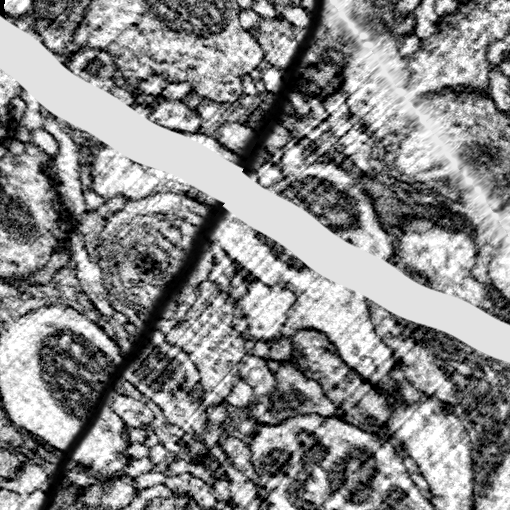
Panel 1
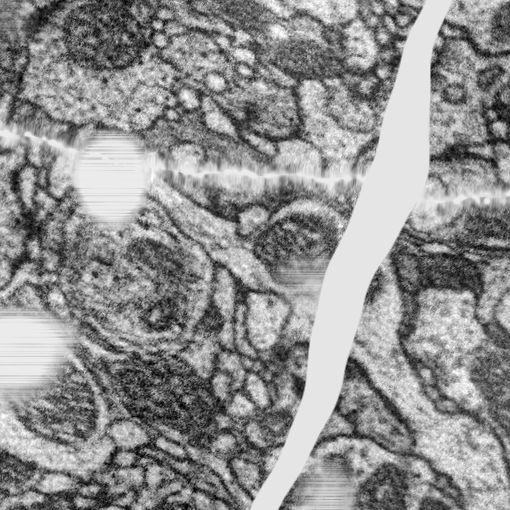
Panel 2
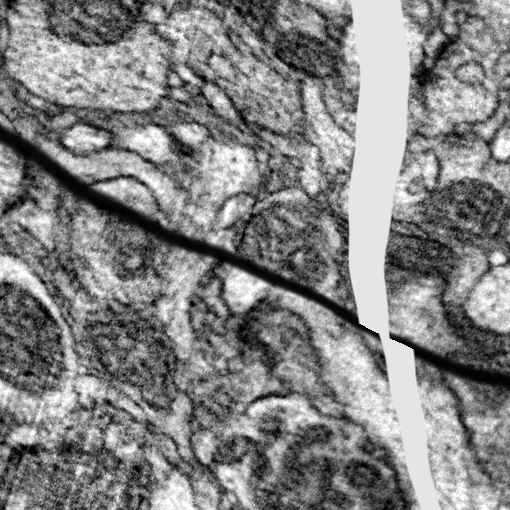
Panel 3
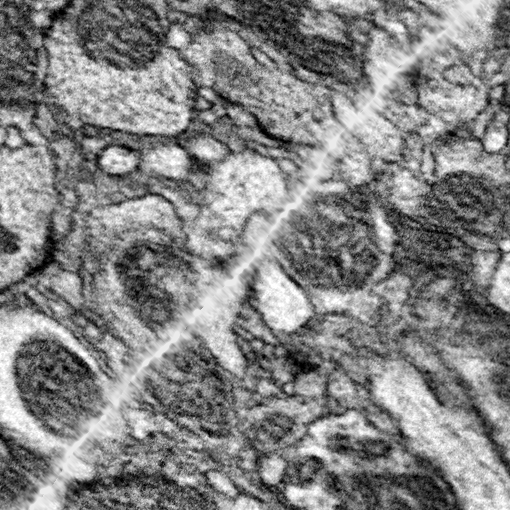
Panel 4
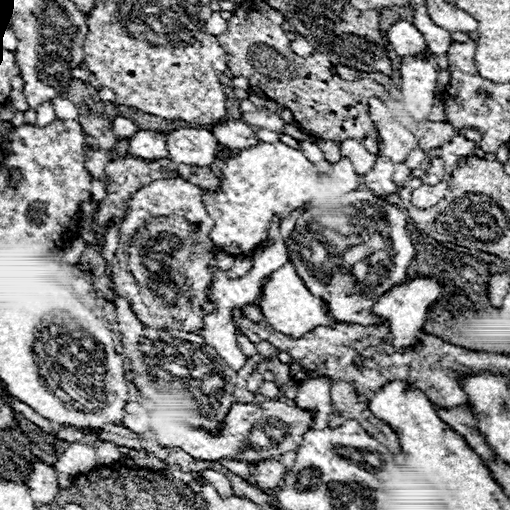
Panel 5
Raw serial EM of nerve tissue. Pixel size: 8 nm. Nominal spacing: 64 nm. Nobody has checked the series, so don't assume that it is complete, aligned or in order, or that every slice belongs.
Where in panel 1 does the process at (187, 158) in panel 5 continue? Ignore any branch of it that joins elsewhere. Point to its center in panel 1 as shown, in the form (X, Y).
(239, 138)

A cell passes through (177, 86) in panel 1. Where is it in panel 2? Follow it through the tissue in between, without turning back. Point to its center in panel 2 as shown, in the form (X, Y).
(81, 137)

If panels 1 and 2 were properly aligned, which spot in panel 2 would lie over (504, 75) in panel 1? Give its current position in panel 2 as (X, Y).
(500, 130)

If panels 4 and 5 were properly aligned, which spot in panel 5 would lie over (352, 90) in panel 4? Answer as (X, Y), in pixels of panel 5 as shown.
(387, 90)

